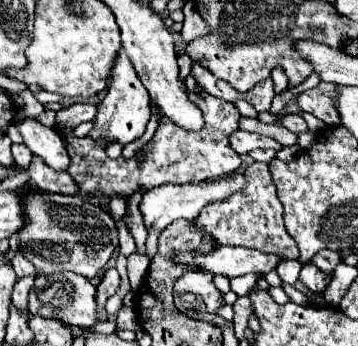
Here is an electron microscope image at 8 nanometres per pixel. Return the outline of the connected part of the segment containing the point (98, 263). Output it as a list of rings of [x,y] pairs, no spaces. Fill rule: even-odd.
[[[30,192],[24,196],[26,226],[20,234],[22,254],[36,266],[38,274],[76,272],[84,278],[94,278],[110,260],[118,246],[118,228],[110,214],[100,206],[66,194]]]

